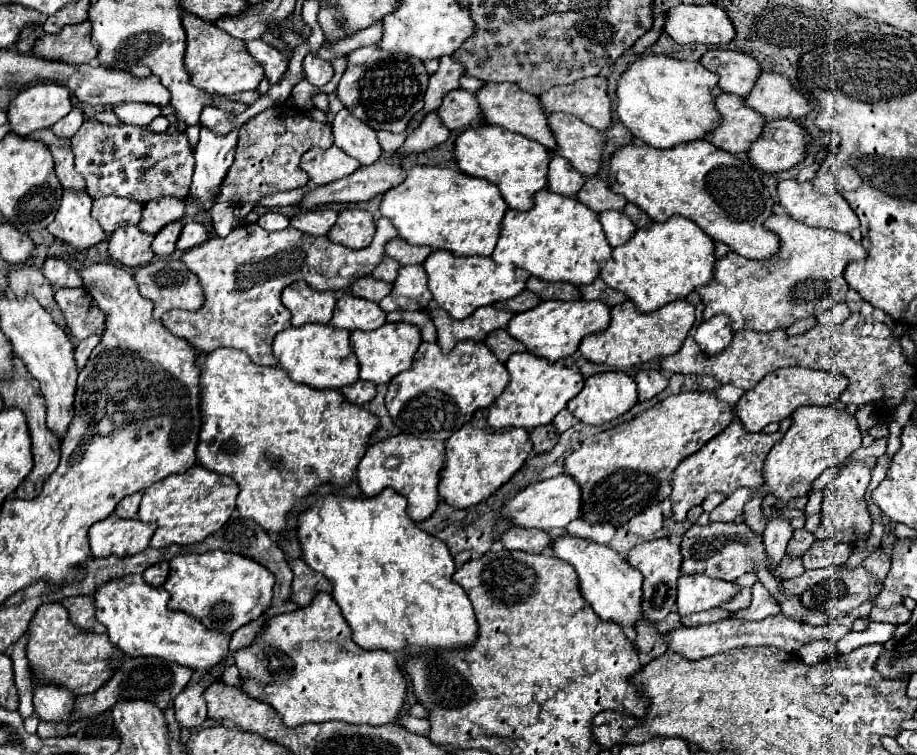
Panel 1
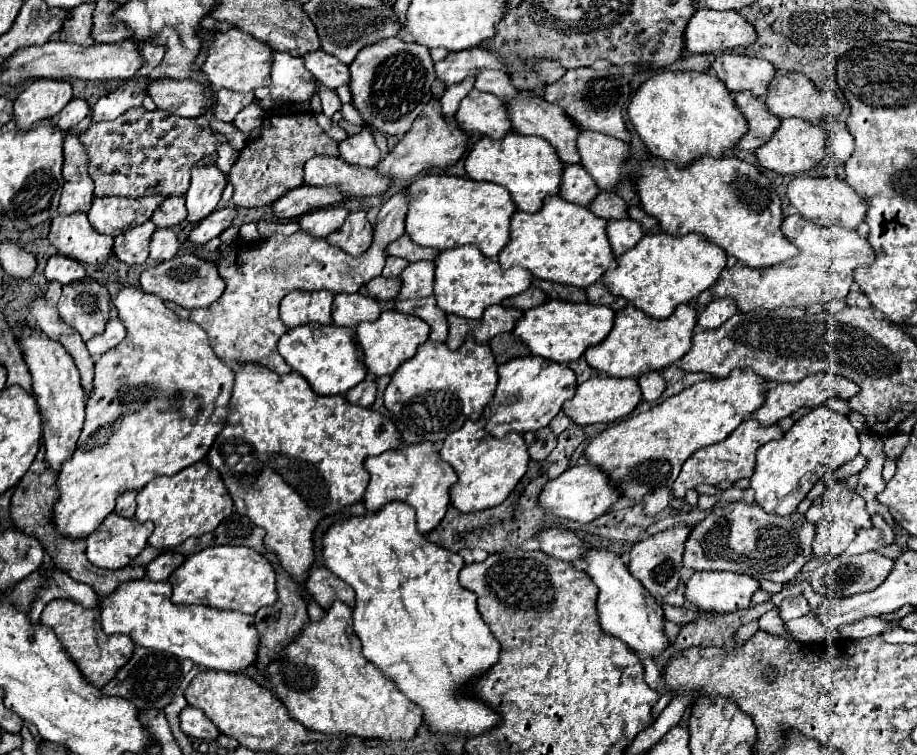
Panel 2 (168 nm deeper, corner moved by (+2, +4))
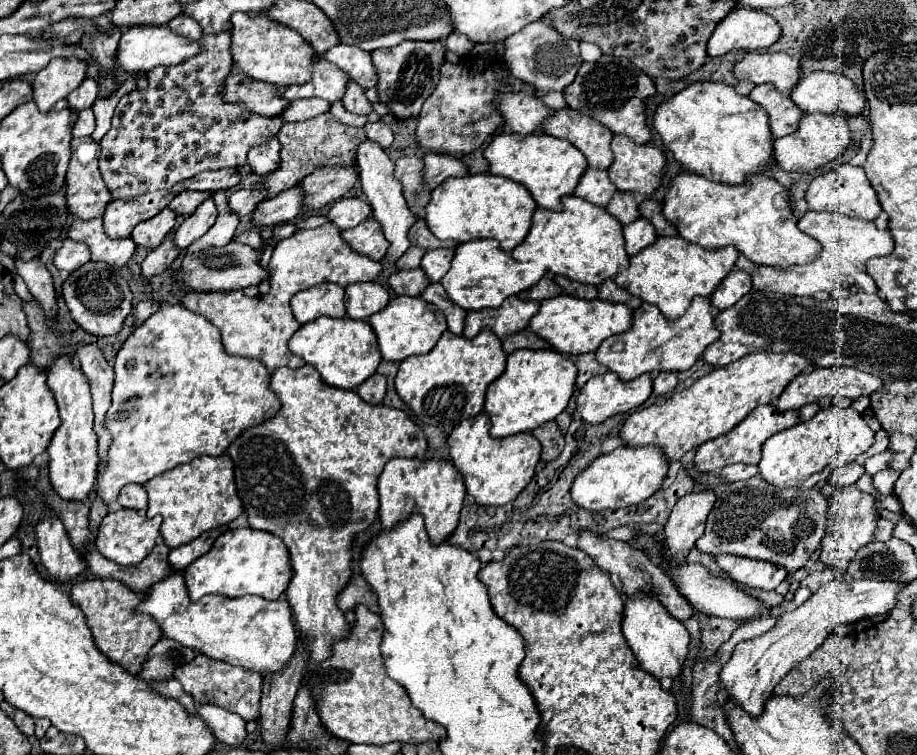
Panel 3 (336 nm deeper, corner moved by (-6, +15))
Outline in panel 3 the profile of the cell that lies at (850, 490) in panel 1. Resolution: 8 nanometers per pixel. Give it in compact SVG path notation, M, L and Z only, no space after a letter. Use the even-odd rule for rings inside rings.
M856 485L844 487L834 499L832 499L832 515L828 519L828 527L826 527L826 535L822 537L820 543L820 561L826 563L828 567L834 569L834 573L838 575L838 579L846 579L848 575L848 565L854 559L854 553L866 545L874 541L876 535L876 515L874 515L874 499L872 495L860 491Z

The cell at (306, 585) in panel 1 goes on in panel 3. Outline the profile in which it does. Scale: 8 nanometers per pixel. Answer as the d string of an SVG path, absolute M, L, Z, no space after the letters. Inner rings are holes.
M354 575L350 585L338 595L338 607L342 611L354 611L358 605L366 605L370 611L378 613L378 599L374 597L374 591L366 585L364 577Z

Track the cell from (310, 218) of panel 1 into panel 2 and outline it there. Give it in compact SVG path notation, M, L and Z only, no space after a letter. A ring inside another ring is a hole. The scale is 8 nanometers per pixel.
M340 206L318 208L318 210L312 210L304 216L300 216L298 224L300 224L300 230L304 230L316 238L326 238L330 232L338 230L344 224L348 214L350 212Z

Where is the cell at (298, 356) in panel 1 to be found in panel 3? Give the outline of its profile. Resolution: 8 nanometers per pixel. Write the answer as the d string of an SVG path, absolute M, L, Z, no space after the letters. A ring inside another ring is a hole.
M320 317L312 323L306 323L294 333L288 345L292 353L302 357L308 365L314 365L328 385L342 389L356 389L362 381L376 373L376 367L382 361L370 323L350 317ZM372 351L376 351L376 355L372 355Z

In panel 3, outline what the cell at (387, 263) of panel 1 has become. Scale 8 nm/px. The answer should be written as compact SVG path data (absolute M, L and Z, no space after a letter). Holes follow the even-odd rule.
M410 247L410 249L398 259L396 267L398 267L398 269L416 269L416 267L420 267L420 261L422 261L424 253L426 253L426 251L424 251L422 247Z

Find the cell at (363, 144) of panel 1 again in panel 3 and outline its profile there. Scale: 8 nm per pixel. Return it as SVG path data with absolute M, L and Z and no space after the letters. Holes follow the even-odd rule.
M364 141L358 147L358 171L360 171L360 181L362 181L362 191L368 197L372 209L374 209L374 217L378 219L378 223L382 225L382 231L390 243L388 253L386 253L386 261L388 263L396 263L398 257L402 257L402 253L410 247L408 241L408 229L414 225L416 217L412 215L412 211L408 209L404 197L402 197L402 185L394 179L394 163L388 159L388 155L384 153L384 149L380 149L376 143L372 141Z

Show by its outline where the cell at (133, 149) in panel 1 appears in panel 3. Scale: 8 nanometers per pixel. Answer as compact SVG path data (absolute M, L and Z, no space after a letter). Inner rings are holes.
M218 33L218 35L204 35L200 39L202 53L198 57L192 57L180 65L150 69L146 73L148 87L144 91L134 89L128 95L124 95L116 107L116 113L112 117L110 131L100 141L100 157L98 167L102 173L102 179L106 187L110 189L112 197L136 197L146 191L160 191L170 189L174 183L194 177L200 171L216 171L224 167L242 167L246 163L246 153L250 147L262 145L270 137L274 137L284 121L280 117L264 117L246 109L240 109L238 105L226 103L222 99L224 93L224 81L230 75L230 33ZM154 93L154 105L146 101L146 95Z

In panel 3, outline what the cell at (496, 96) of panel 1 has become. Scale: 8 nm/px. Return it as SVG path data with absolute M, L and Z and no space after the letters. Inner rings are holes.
M570 107L560 109L542 125L542 131L570 141L586 155L590 167L610 169L614 163L614 153L610 149L614 133L588 115L582 115Z

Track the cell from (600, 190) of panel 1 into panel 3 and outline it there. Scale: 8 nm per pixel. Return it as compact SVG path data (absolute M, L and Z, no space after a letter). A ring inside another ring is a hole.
M616 191L612 201L608 203L606 211L610 215L614 215L622 225L628 225L630 221L636 221L640 217L640 211L638 211L638 203L634 199L632 193L622 193L622 191Z

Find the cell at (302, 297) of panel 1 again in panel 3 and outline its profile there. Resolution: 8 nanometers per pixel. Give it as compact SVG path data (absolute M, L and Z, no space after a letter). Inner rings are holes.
M322 283L318 287L300 291L292 297L292 313L304 325L316 321L318 317L340 319L346 315L344 287L334 283Z

